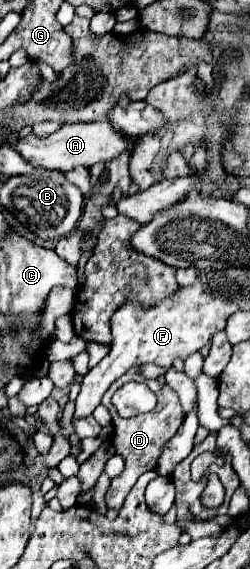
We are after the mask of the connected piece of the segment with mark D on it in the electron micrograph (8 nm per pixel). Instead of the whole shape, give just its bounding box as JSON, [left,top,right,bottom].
[101,366,185,510]

